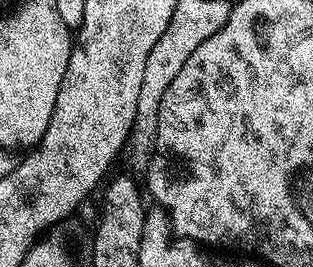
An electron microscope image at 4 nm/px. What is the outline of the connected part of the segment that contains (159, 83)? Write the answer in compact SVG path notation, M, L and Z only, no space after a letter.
M170 17L170 25L166 25L166 33L158 37L158 45L150 49L150 58L146 60L146 70L142 76L142 89L138 96L138 113L134 113L134 125L128 134L128 141L124 145L123 158L128 158L127 170L132 173L147 172L148 162L152 160L152 151L156 147L156 130L158 129L158 109L162 105L162 97L166 97L166 89L170 89L170 81L178 77L182 65L214 33L218 33L222 25L218 23L186 23L182 17Z

